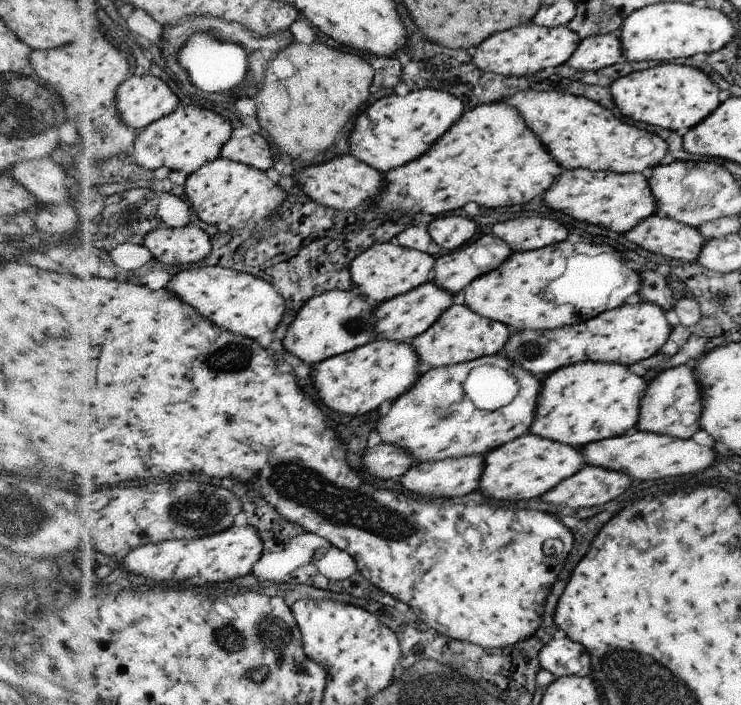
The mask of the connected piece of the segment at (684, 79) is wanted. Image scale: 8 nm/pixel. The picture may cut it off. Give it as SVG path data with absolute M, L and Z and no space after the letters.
M674 62L658 64L618 78L608 87L618 110L636 122L685 134L718 108L718 84L698 68Z

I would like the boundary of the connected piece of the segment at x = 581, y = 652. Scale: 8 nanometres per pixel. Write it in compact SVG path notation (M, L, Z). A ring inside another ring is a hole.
M568 637L550 640L538 654L538 662L541 669L550 672L555 679L569 675L590 675L590 654L582 644Z

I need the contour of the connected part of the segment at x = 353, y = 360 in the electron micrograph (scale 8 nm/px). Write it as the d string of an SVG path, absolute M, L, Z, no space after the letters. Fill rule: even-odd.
M379 340L356 348L353 351L337 355L325 362L313 366L311 373L312 380L316 382L316 388L322 394L321 400L327 405L332 412L338 412L344 420L352 417L368 414L373 410L378 410L384 401L394 402L401 396L404 396L414 384L418 382L420 373L417 368L420 366L417 349L414 348L410 341L395 342L394 340Z

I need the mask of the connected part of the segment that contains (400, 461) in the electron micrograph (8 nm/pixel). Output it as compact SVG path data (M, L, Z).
M381 443L372 450L367 448L362 456L362 464L368 470L368 474L372 474L374 478L390 480L390 478L396 478L396 476L408 472L412 468L414 460L406 448Z

